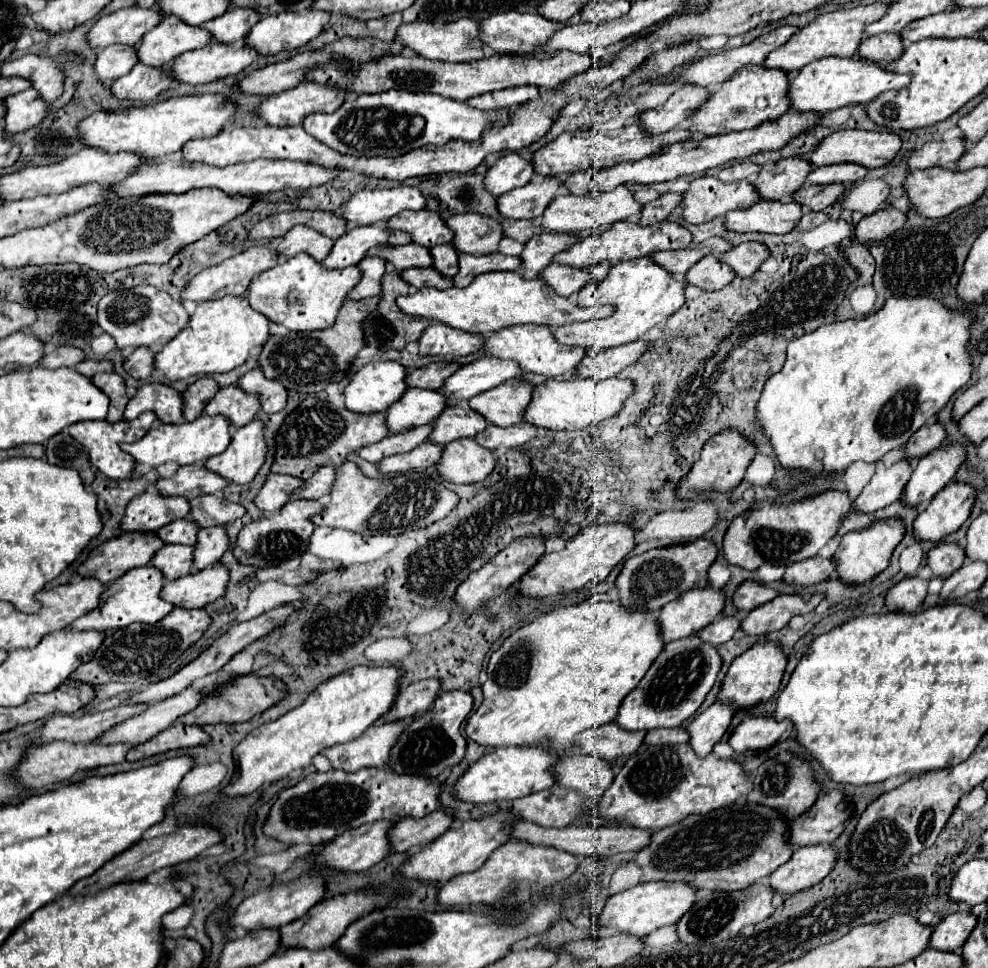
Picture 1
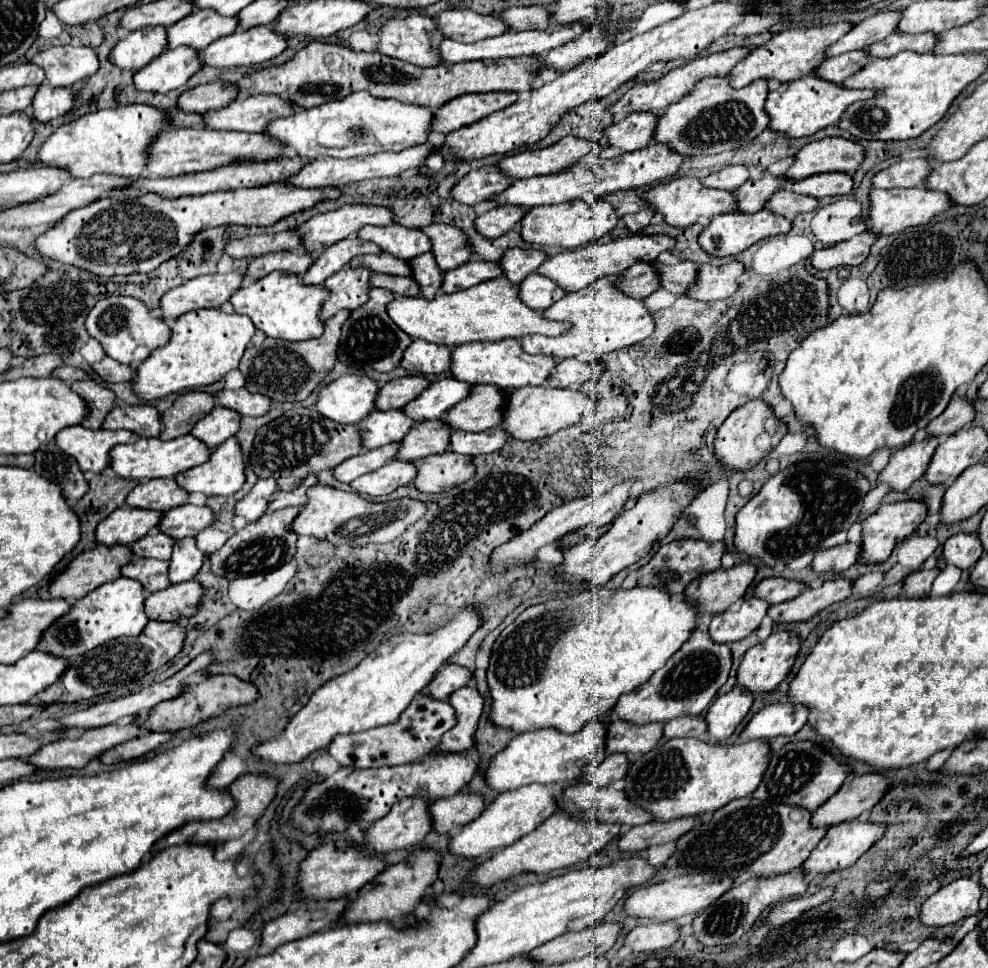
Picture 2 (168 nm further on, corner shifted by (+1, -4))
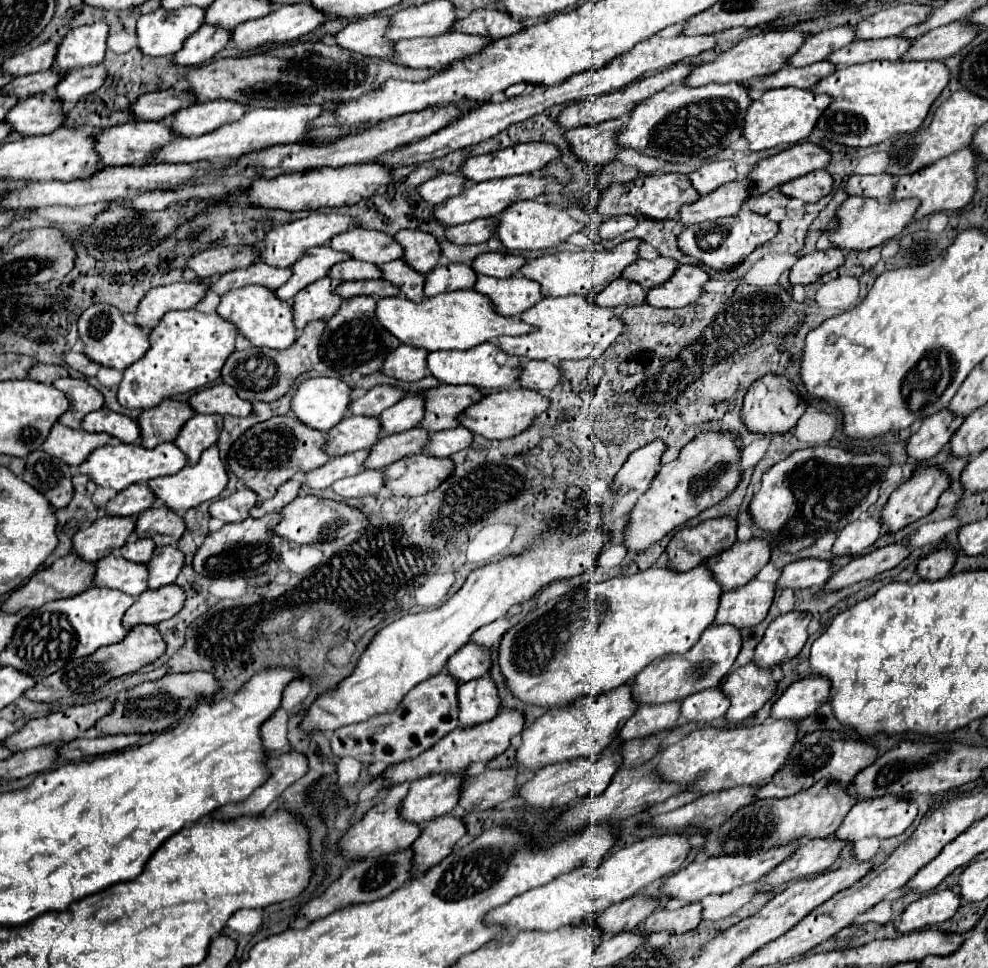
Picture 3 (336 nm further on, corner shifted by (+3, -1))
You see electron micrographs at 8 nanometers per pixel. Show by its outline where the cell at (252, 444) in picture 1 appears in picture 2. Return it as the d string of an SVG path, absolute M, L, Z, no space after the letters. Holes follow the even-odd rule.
M237 437L221 443L211 459L203 465L191 467L177 475L177 483L189 493L201 491L205 495L233 495L245 483L243 451Z

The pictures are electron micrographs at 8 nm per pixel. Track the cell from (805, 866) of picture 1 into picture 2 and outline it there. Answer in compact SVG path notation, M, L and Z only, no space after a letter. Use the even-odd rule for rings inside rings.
M847 821L835 825L827 831L823 841L811 851L809 859L801 865L803 873L829 875L839 869L853 865L879 837L883 835L883 825L869 821Z

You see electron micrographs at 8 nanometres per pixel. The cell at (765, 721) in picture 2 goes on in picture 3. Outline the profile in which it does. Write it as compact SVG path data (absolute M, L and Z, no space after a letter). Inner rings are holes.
M821 674L801 678L793 682L783 692L783 696L773 704L773 716L803 720L829 700L829 692L829 680L821 678Z

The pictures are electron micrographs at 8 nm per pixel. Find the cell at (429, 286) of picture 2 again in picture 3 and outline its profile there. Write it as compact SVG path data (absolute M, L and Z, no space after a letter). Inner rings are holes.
M393 260L385 266L379 266L379 270L381 270L381 280L393 282L393 286L397 286L401 290L401 294L405 294L405 298L409 298L413 302L423 300L425 278L419 272L415 272L413 268L409 268L403 260Z

